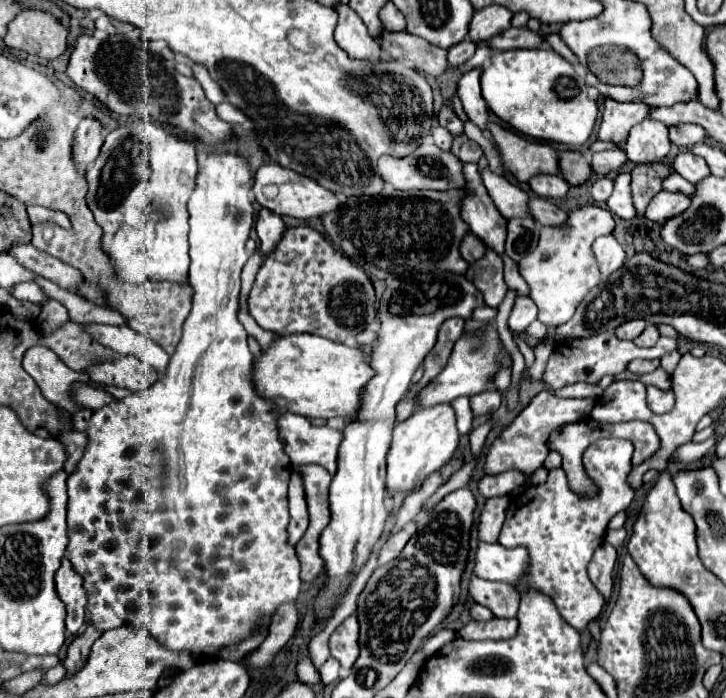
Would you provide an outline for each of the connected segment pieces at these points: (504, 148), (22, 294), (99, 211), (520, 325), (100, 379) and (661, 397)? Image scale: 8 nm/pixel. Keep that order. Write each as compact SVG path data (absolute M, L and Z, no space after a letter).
M496 123L488 125L494 143L498 145L502 153L502 161L506 169L520 181L528 183L532 177L546 173L546 175L558 175L558 151L540 141L530 141L514 131L508 131Z
M20 283L20 285L14 289L14 297L16 297L16 299L30 301L30 303L36 303L36 305L40 305L40 307L50 299L36 283Z
M142 119L122 123L106 135L98 159L88 169L88 207L92 209L96 223L104 229L102 249L112 257L116 273L122 281L174 281L184 283L188 279L188 209L186 203L194 191L198 165L196 147L190 139L172 135L156 123L148 125Z
M518 297L508 319L510 331L522 333L534 319L536 319L536 303L530 297Z
M121 356L115 361L88 367L88 375L94 383L104 387L125 388L133 392L144 390L151 383L138 371L137 364L141 364L137 358Z
M648 385L648 407L652 413L668 413L674 407L674 393L672 391L660 391L654 385Z

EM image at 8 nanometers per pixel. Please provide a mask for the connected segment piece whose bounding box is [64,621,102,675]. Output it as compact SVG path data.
M88 621L84 633L76 635L76 639L74 639L74 641L70 643L70 647L68 647L68 655L66 655L66 661L64 661L68 675L74 673L74 671L78 671L78 669L82 669L82 665L84 665L84 661L86 661L86 657L88 657L88 649L92 647L92 643L94 643L100 635L102 635L102 633L92 625L92 621Z

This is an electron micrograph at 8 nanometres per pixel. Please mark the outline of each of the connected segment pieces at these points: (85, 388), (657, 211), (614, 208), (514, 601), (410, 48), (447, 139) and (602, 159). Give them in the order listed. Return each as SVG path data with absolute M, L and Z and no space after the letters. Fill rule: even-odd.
M82 383L74 385L74 399L80 405L84 405L84 407L88 407L92 411L108 407L108 405L112 405L112 401L116 401L108 391L96 389L96 387L90 387L90 385L82 385Z
M660 191L650 205L646 207L644 217L662 225L664 221L668 221L668 217L676 217L680 213L684 213L684 209L688 209L690 199L682 193L670 193L670 191Z
M618 173L614 177L614 193L606 201L608 209L622 217L622 219L632 219L636 217L636 207L632 203L632 191L630 191L630 173Z
M472 577L470 595L476 599L476 603L488 607L496 617L510 619L510 617L516 617L518 613L520 595L508 583L492 583L480 577Z
M382 29L378 37L380 47L394 59L408 61L412 67L426 75L442 75L448 69L446 49L434 47L428 41L408 33L408 31L388 31Z
M436 127L434 131L432 131L432 139L434 139L434 143L440 147L440 149L450 149L450 145L452 145L452 133L446 129L446 127Z
M612 149L612 151L602 151L602 153L592 153L592 169L598 175L608 175L620 171L620 167L628 161L626 153L622 149Z

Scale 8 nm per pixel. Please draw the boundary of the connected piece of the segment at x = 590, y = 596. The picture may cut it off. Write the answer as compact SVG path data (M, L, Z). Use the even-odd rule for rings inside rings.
M602 439L584 451L584 471L598 487L598 493L588 499L570 489L564 469L552 469L544 485L532 485L512 497L498 539L498 543L504 547L528 547L528 583L542 593L548 593L554 599L560 615L578 631L586 629L588 623L596 619L604 607L604 597L592 585L586 567L596 547L604 543L608 521L616 513L628 509L632 503L634 491L626 483L626 477L632 469L632 451L634 447L628 439Z

